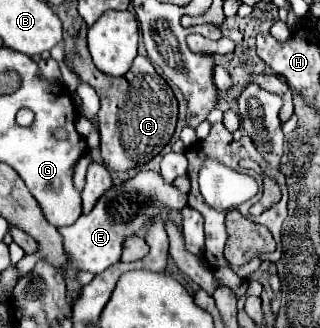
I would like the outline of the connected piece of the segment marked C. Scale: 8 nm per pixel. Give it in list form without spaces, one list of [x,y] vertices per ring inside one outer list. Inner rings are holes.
[[[78,40],[78,52],[74,58],[70,58],[70,64],[78,72],[78,76],[86,80],[100,96],[100,112],[98,112],[100,152],[104,164],[110,170],[124,172],[140,164],[146,164],[170,142],[176,126],[178,104],[172,94],[172,88],[154,70],[154,66],[148,62],[146,56],[136,56],[128,74],[114,78],[100,72],[94,66],[86,42]]]

